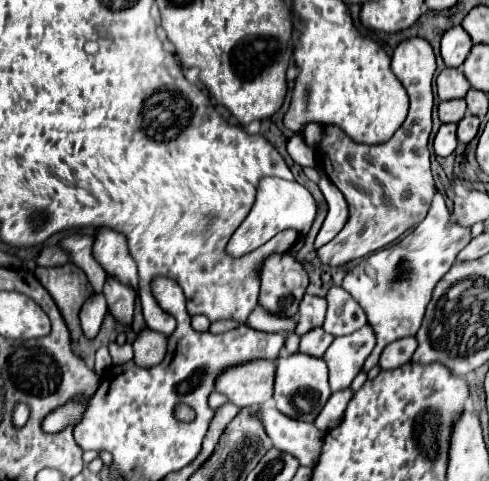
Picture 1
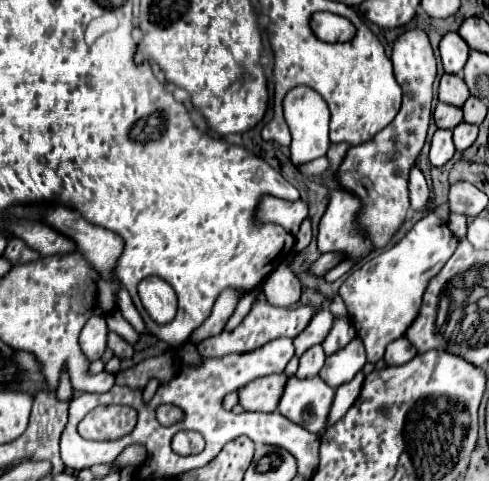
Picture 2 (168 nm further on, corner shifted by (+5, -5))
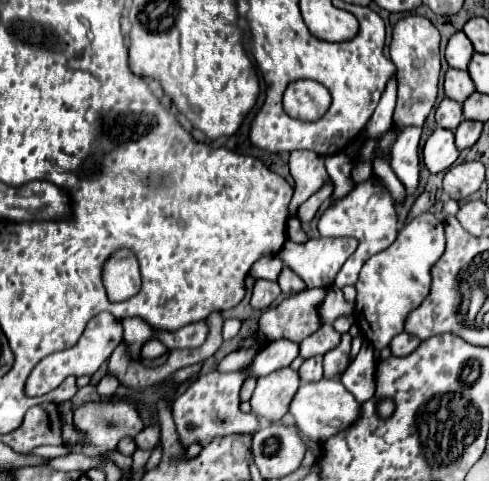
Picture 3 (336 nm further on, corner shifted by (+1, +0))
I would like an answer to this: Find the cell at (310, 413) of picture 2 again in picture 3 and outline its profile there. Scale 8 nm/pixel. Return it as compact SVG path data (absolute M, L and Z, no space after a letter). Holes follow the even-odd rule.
M322 378L316 384L302 384L298 394L290 404L290 414L294 416L294 424L298 426L300 434L308 440L322 444L334 434L350 428L358 416L362 414L362 404L344 388L340 380L326 380Z

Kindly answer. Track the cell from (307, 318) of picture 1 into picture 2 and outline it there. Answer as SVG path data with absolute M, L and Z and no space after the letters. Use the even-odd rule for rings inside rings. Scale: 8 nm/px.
M320 307L314 317L310 319L310 323L306 325L306 329L294 337L294 347L296 347L296 355L300 357L306 349L310 349L312 345L318 345L324 341L324 337L328 335L328 329L332 327L332 313L328 307Z

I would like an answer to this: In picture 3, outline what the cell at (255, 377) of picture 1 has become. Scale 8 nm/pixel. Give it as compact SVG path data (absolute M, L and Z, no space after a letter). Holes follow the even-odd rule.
M282 368L268 376L262 376L250 400L252 412L270 424L282 420L288 414L290 402L298 388L300 378L292 368Z

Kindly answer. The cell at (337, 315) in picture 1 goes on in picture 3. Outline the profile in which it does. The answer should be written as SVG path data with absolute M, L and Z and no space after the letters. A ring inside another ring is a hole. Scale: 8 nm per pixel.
M342 334L342 342L336 346L336 350L328 352L324 356L324 378L336 378L340 376L348 364L350 364L350 334Z

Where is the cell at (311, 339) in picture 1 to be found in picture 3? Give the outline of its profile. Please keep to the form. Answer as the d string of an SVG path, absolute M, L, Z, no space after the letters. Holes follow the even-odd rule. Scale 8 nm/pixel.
M314 356L314 358L304 360L304 364L300 366L298 374L300 374L302 384L322 380L322 356Z

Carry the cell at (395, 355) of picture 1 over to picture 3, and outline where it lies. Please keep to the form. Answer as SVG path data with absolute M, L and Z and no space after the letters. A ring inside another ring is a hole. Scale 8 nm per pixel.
M400 332L398 336L392 338L390 350L394 356L408 356L410 352L414 352L418 348L418 344L420 344L420 338L406 334L406 332Z

